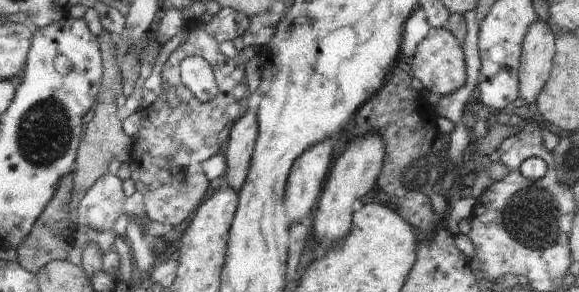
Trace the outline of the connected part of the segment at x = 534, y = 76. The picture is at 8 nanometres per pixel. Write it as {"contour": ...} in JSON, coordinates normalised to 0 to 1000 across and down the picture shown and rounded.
{"contour":[[[931,58],[912,99],[902,151],[895,240],[898,336],[921,356],[952,253],[959,185],[959,123]]]}

